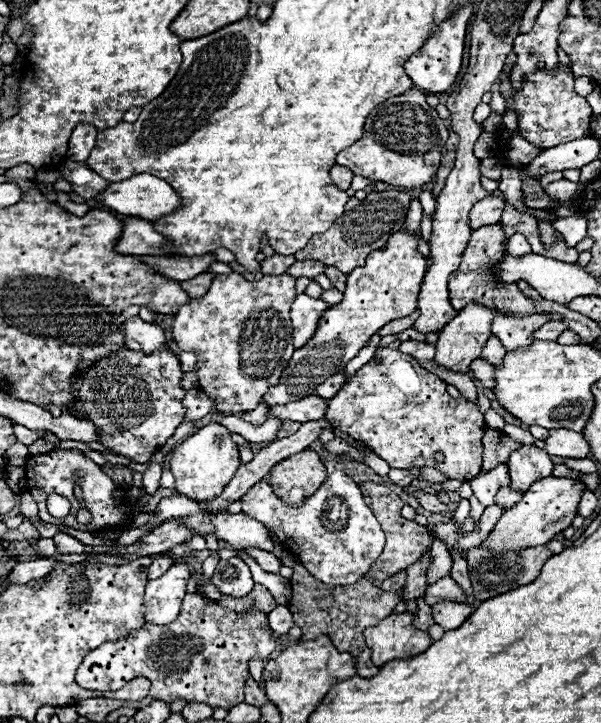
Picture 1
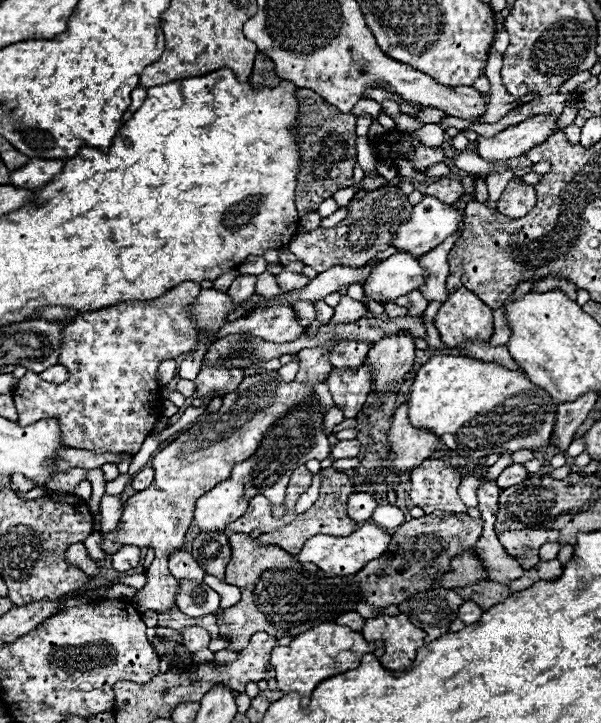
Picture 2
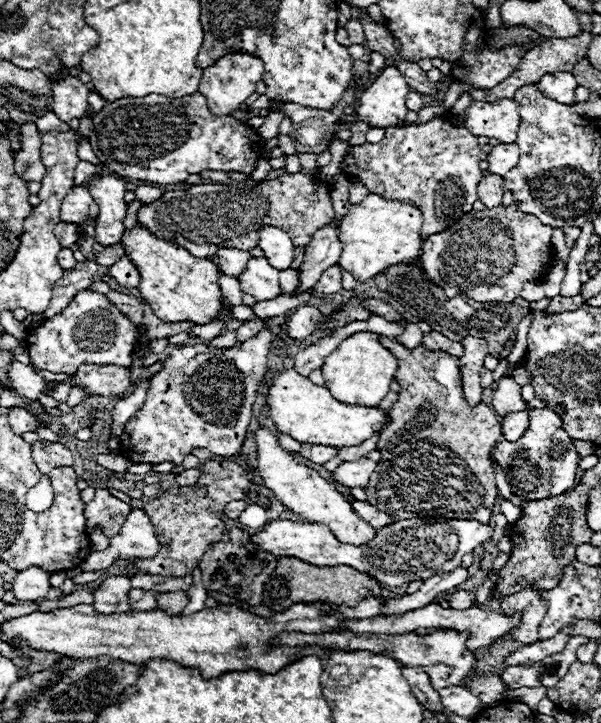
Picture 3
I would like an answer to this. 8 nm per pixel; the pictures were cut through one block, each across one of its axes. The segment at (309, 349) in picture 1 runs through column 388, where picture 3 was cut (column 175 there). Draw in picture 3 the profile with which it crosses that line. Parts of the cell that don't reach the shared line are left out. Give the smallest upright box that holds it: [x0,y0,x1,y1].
[124,224,222,324]

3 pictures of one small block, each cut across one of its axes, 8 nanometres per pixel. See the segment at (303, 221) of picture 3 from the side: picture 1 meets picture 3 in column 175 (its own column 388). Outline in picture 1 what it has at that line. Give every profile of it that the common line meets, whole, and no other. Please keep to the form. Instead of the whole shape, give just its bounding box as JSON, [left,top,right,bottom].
[296,190,412,274]

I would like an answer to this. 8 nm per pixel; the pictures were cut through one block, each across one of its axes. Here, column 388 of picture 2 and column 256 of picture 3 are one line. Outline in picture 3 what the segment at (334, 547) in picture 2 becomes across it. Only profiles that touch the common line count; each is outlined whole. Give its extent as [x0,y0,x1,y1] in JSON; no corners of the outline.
[252,518,492,586]

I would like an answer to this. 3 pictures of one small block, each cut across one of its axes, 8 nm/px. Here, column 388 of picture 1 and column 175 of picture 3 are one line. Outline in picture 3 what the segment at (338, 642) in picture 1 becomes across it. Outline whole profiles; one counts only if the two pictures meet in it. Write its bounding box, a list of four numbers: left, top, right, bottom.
[156,592,188,614]

